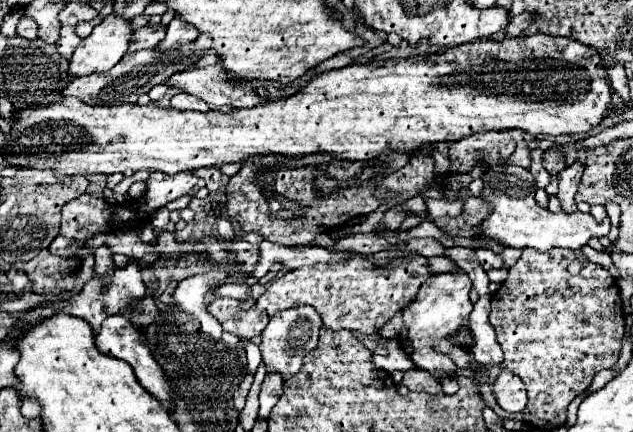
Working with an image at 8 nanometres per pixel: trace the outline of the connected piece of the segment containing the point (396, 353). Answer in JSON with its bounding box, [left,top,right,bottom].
[370,341,414,373]

